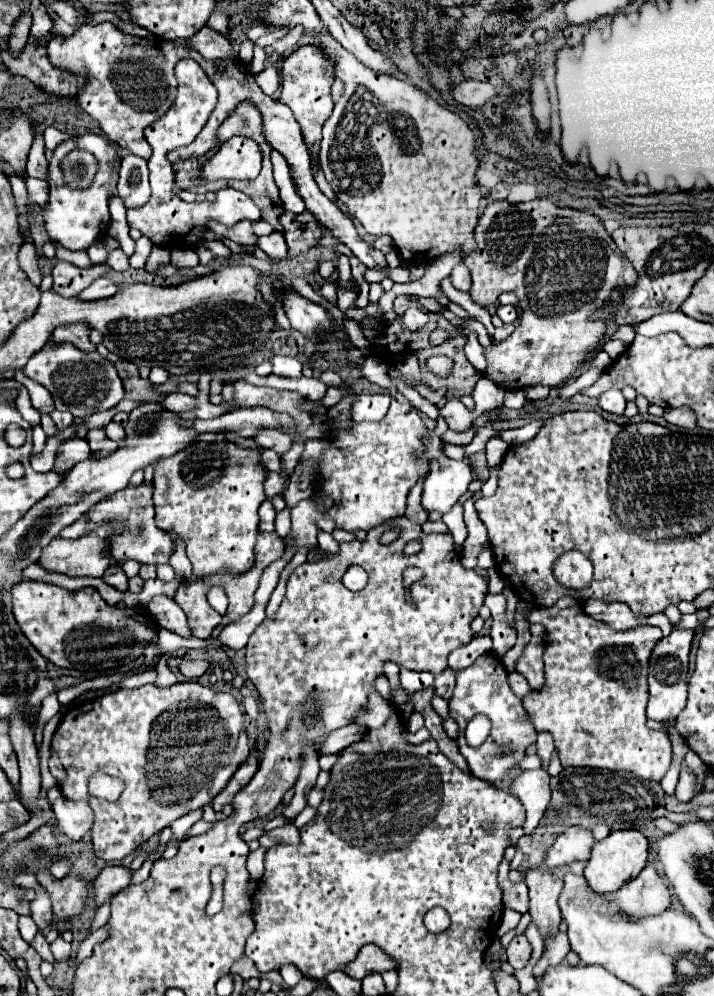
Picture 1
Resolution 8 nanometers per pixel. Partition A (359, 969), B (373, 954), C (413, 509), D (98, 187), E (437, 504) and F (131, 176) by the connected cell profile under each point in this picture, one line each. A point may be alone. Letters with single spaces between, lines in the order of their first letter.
A B
C
D
E
F

